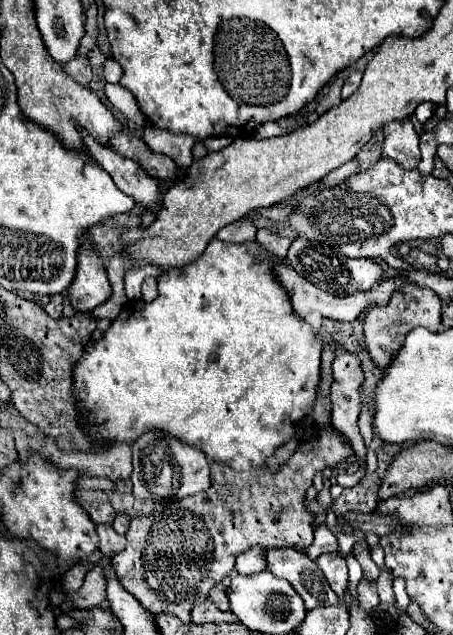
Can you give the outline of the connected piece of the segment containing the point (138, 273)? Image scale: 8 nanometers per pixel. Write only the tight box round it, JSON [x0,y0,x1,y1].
[125,265,163,300]

